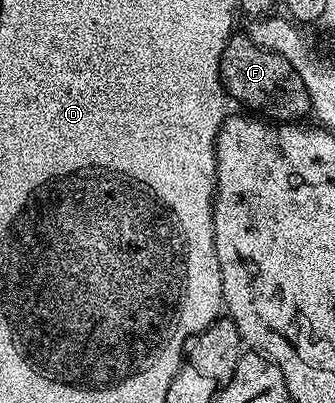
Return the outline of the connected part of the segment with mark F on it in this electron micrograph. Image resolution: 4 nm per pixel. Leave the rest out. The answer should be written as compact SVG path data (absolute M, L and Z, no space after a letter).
M244 33L229 39L221 54L221 81L227 96L273 122L299 122L311 114L311 97L303 78L287 58L272 50L265 50Z

